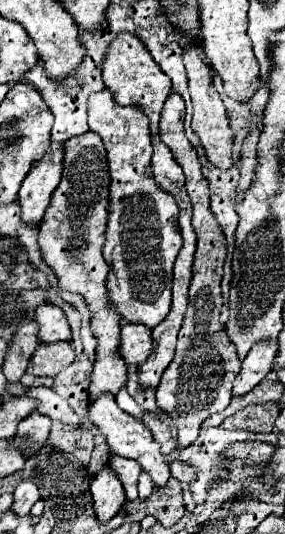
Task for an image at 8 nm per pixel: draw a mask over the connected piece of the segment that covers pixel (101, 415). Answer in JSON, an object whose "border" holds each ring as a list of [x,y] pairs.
{"border":[[[103,394],[95,400],[89,402],[87,406],[87,418],[99,428],[99,432],[105,436],[107,440],[107,446],[113,454],[117,456],[127,456],[127,458],[133,458],[141,464],[141,468],[151,476],[153,480],[153,486],[155,488],[163,488],[169,480],[169,464],[165,462],[165,456],[161,452],[161,446],[159,442],[153,438],[151,430],[147,430],[147,426],[139,420],[139,418],[133,418],[131,414],[123,412],[117,404],[115,404],[115,398],[111,394]]]}

